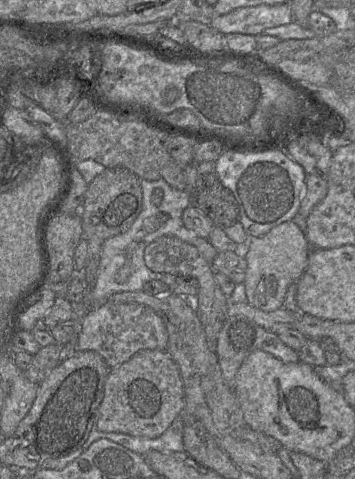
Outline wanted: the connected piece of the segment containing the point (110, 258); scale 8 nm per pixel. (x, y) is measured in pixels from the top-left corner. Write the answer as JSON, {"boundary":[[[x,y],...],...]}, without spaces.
{"boundary":[[[141,179],[141,190],[142,190],[142,210],[137,216],[133,224],[129,229],[119,235],[110,237],[106,239],[102,246],[100,252],[99,267],[97,272],[97,277],[94,286],[90,289],[90,305],[92,308],[98,308],[106,303],[107,298],[118,292],[134,292],[142,291],[144,285],[152,280],[169,281],[170,283],[175,276],[169,273],[161,273],[159,271],[154,271],[145,262],[144,251],[145,248],[154,240],[161,236],[176,236],[184,242],[191,244],[197,248],[200,254],[205,258],[205,260],[211,264],[219,251],[213,247],[208,239],[198,236],[193,231],[187,229],[182,221],[183,211],[191,205],[191,194],[185,190],[179,190],[171,187],[165,180],[144,180]]]}

